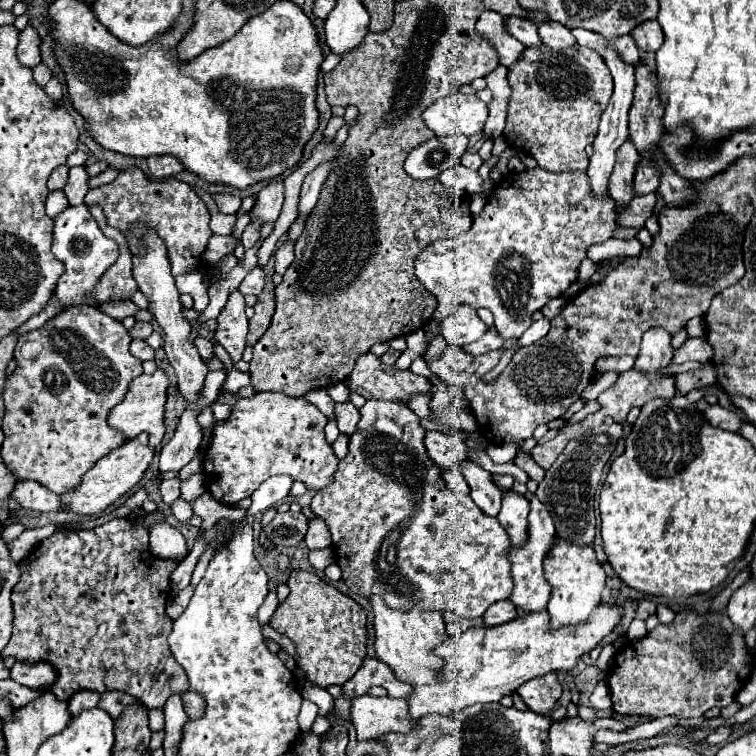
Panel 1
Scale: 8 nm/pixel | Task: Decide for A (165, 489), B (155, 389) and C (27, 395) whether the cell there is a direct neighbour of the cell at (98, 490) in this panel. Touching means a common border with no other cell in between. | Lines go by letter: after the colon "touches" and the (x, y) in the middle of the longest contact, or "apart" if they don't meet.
A: apart
B: touches (147, 439)
C: touches (92, 466)

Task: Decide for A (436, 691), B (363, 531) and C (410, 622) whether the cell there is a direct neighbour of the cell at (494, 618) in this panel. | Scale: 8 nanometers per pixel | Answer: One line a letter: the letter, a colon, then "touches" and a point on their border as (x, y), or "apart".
A: touches (502, 623)
B: touches (492, 604)
C: apart

